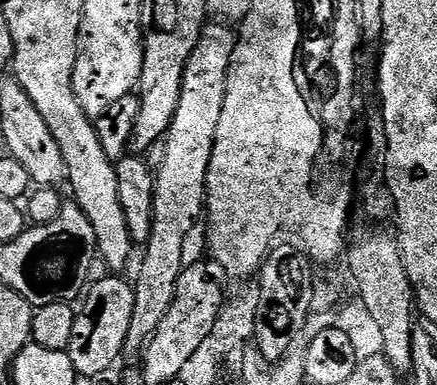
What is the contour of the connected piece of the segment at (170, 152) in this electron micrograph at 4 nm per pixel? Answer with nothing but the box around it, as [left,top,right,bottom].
[125,20,237,355]

